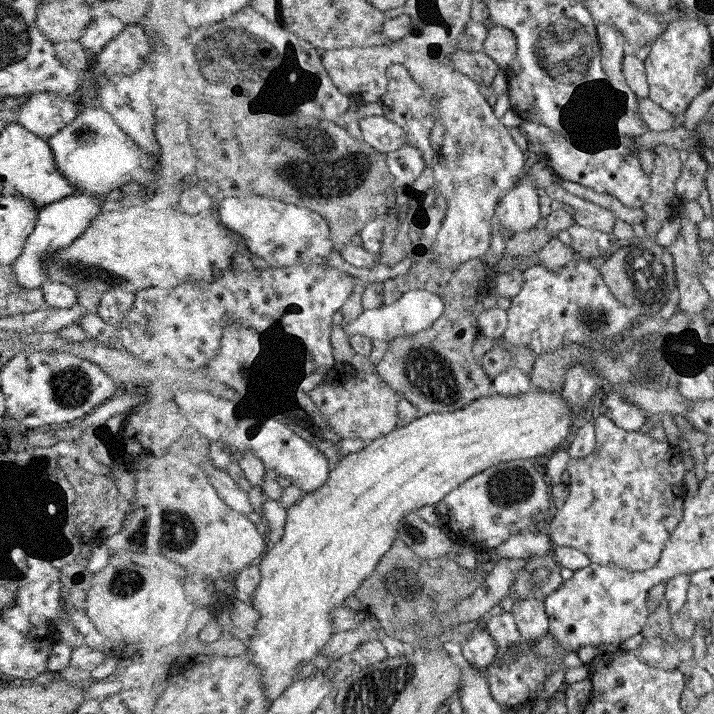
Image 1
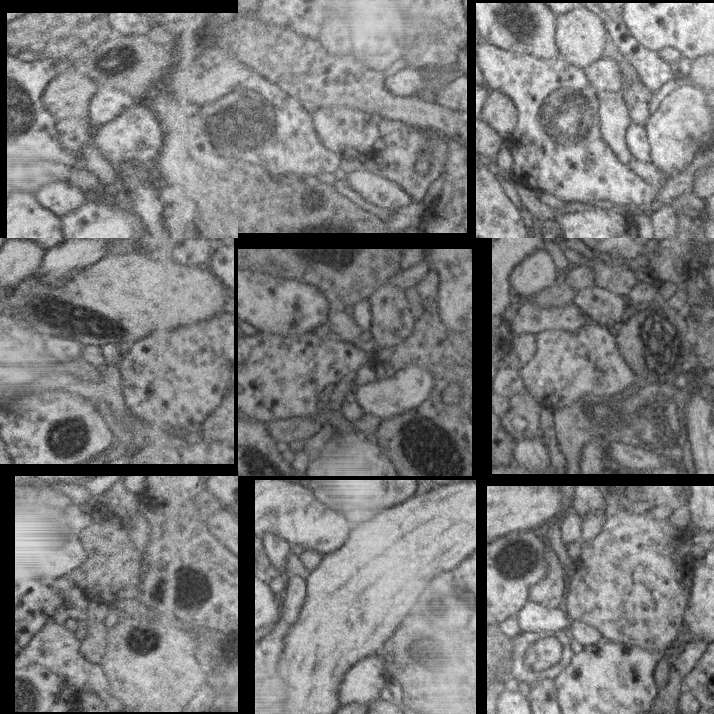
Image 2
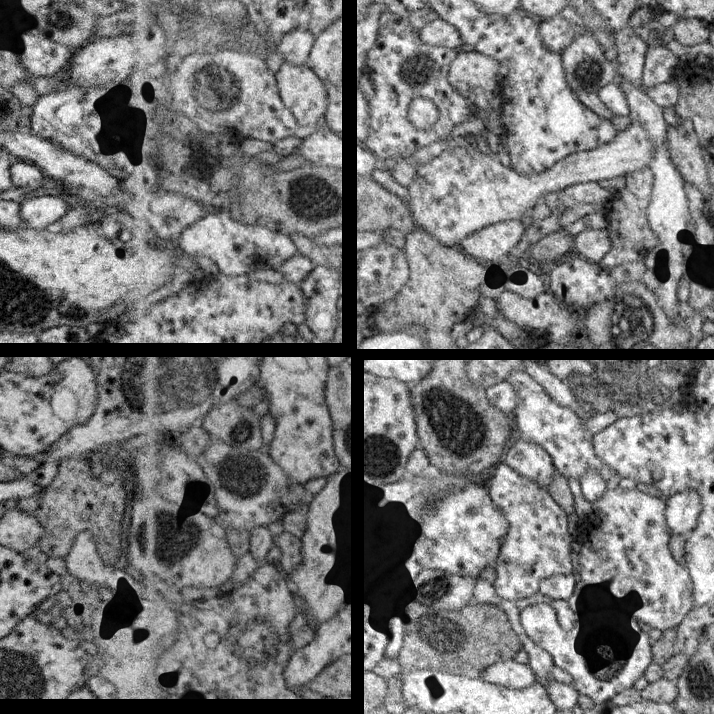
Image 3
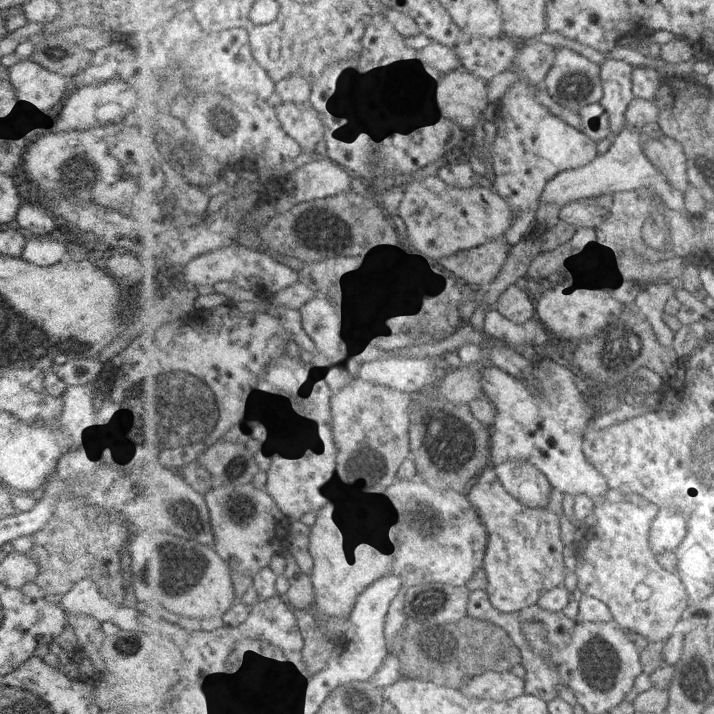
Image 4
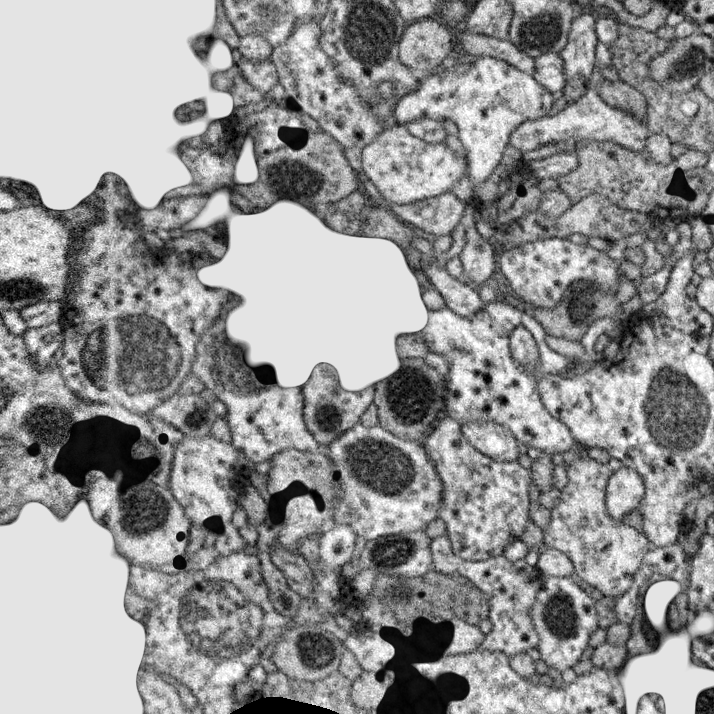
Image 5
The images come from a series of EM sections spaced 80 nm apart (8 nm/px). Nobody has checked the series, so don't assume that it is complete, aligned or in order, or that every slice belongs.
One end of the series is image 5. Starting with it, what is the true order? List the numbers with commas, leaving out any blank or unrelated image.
5, 4, 3, 2, 1

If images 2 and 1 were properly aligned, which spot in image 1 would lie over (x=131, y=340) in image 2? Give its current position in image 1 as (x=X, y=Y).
(x=133, y=290)

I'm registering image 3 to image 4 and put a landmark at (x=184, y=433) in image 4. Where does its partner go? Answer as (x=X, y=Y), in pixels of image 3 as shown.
(x=184, y=399)

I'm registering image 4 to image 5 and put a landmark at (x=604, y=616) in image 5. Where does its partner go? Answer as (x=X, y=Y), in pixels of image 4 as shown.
(x=645, y=665)

